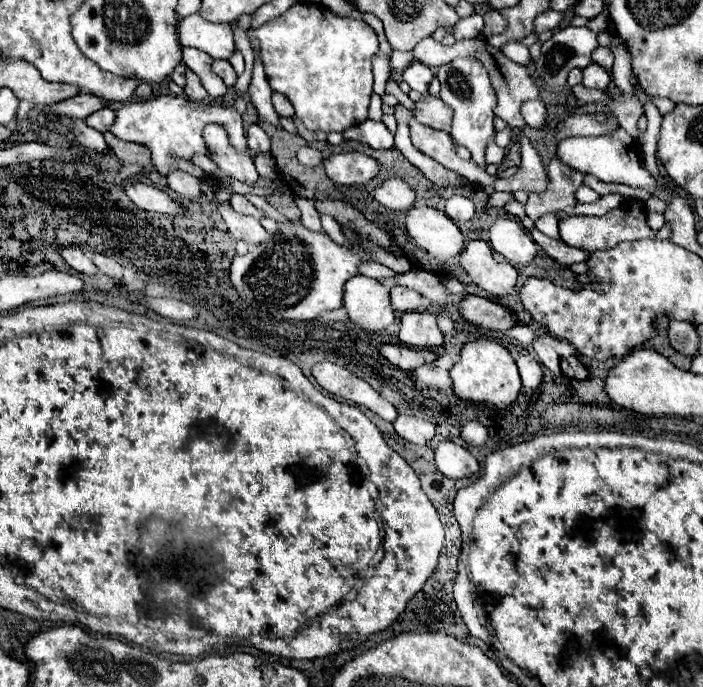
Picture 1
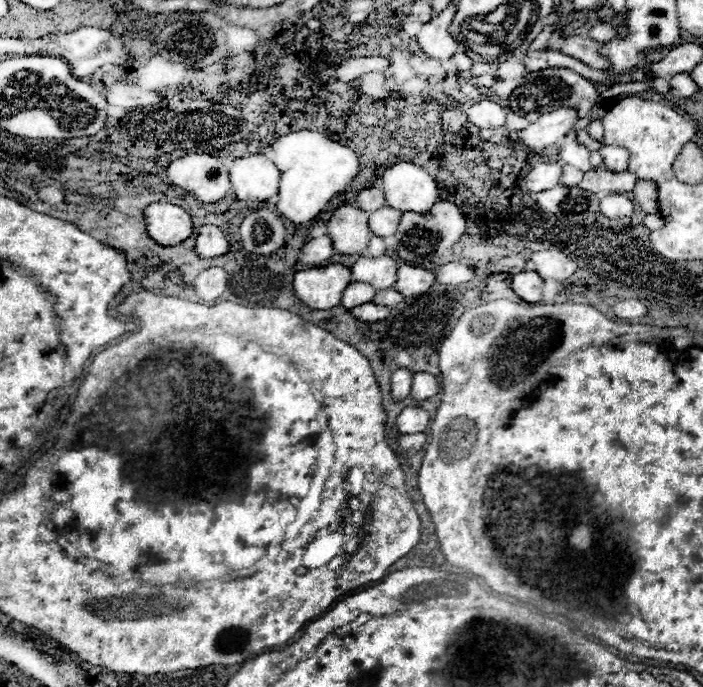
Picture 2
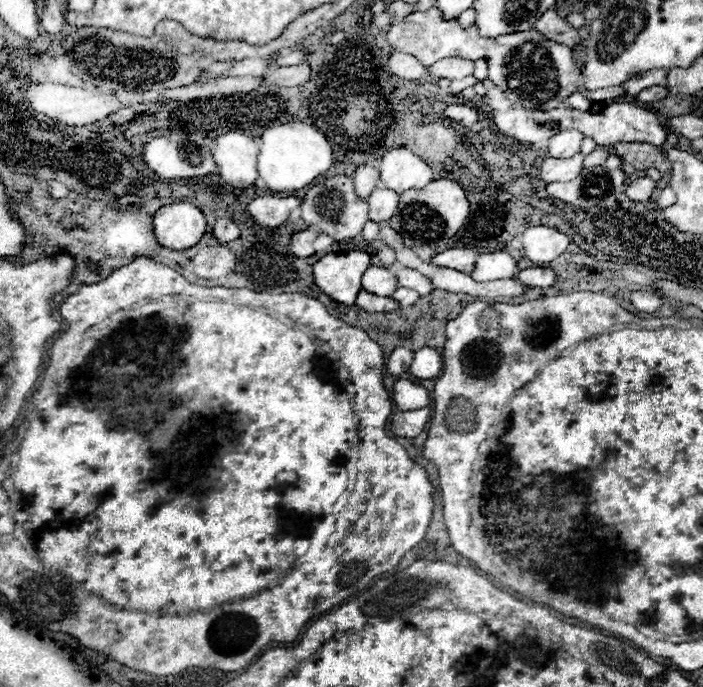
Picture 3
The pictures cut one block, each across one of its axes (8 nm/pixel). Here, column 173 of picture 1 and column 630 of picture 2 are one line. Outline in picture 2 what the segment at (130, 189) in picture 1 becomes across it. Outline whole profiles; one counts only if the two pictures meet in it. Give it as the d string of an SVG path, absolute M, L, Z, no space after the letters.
M610 194L600 202L600 212L606 214L608 218L624 218L634 212L634 202L626 194Z

